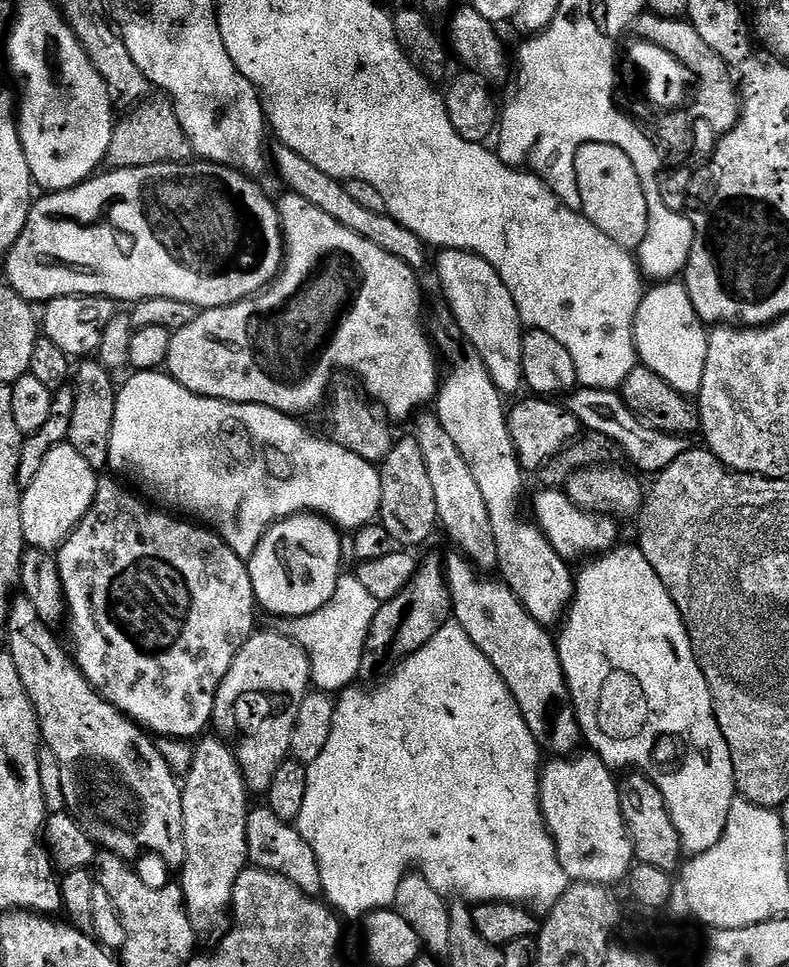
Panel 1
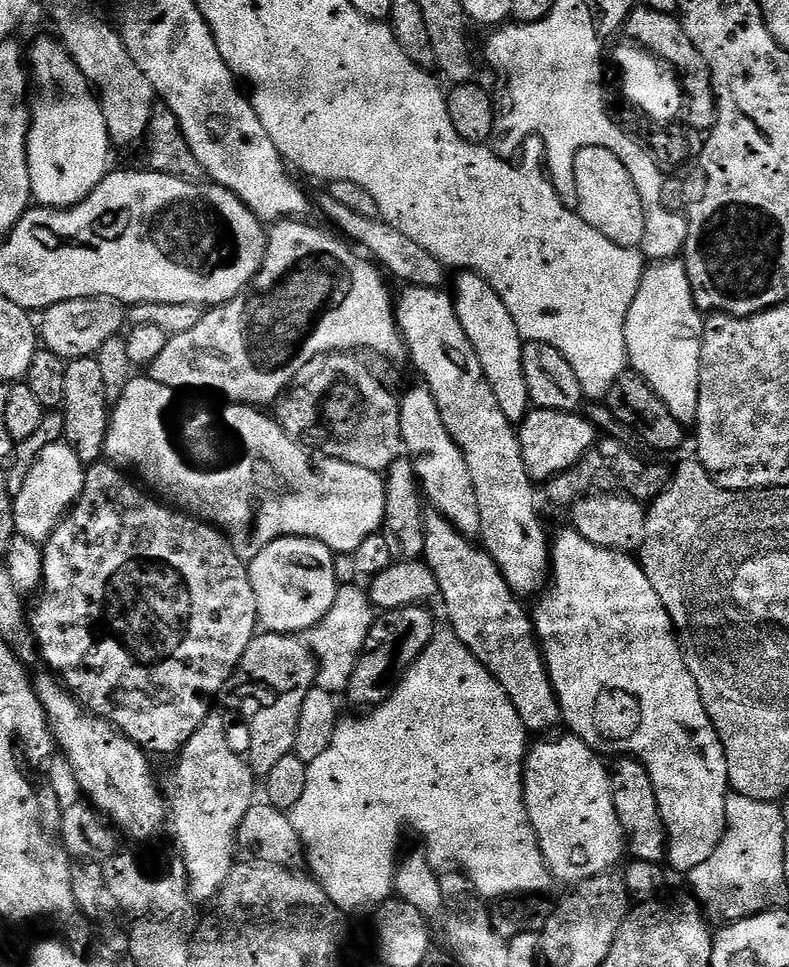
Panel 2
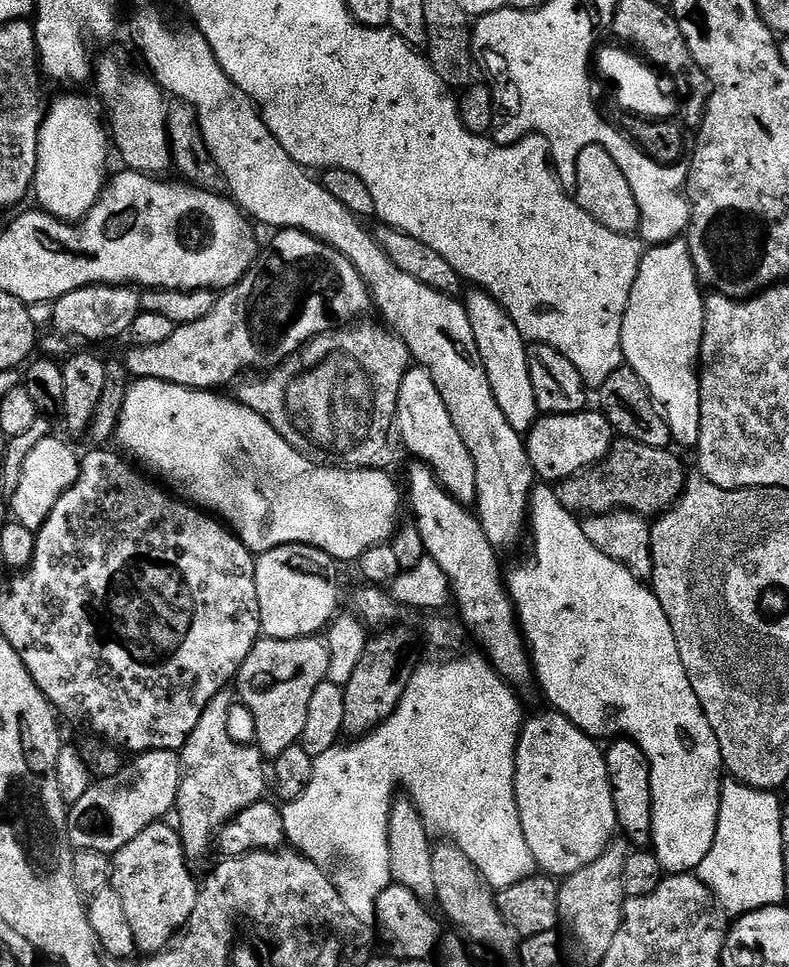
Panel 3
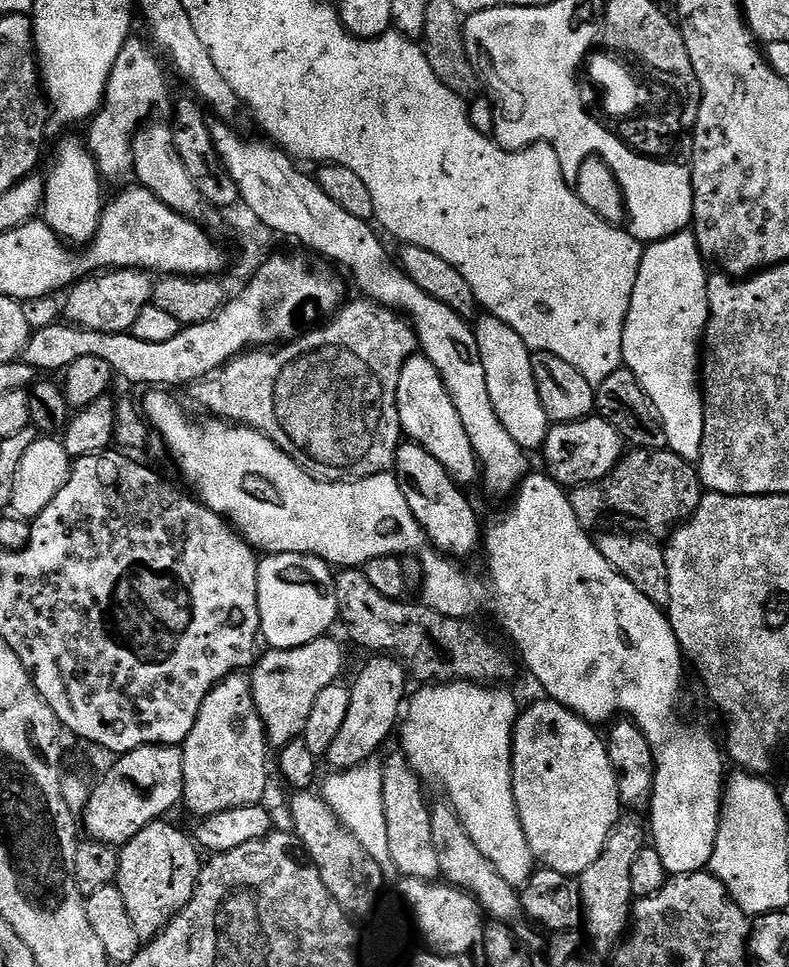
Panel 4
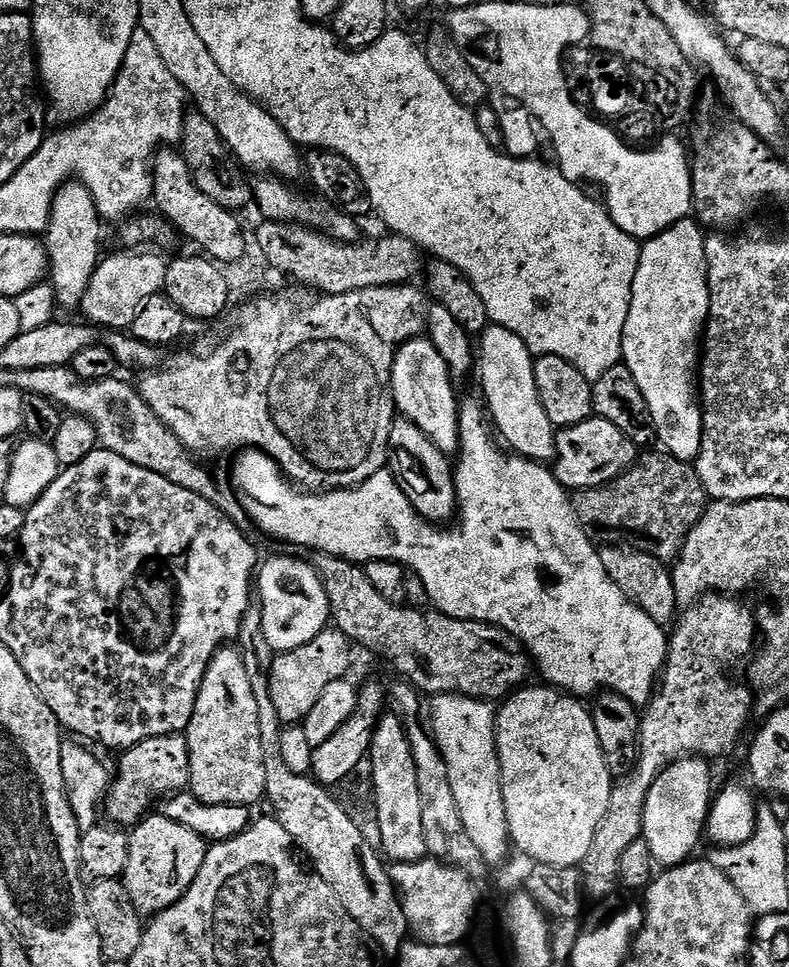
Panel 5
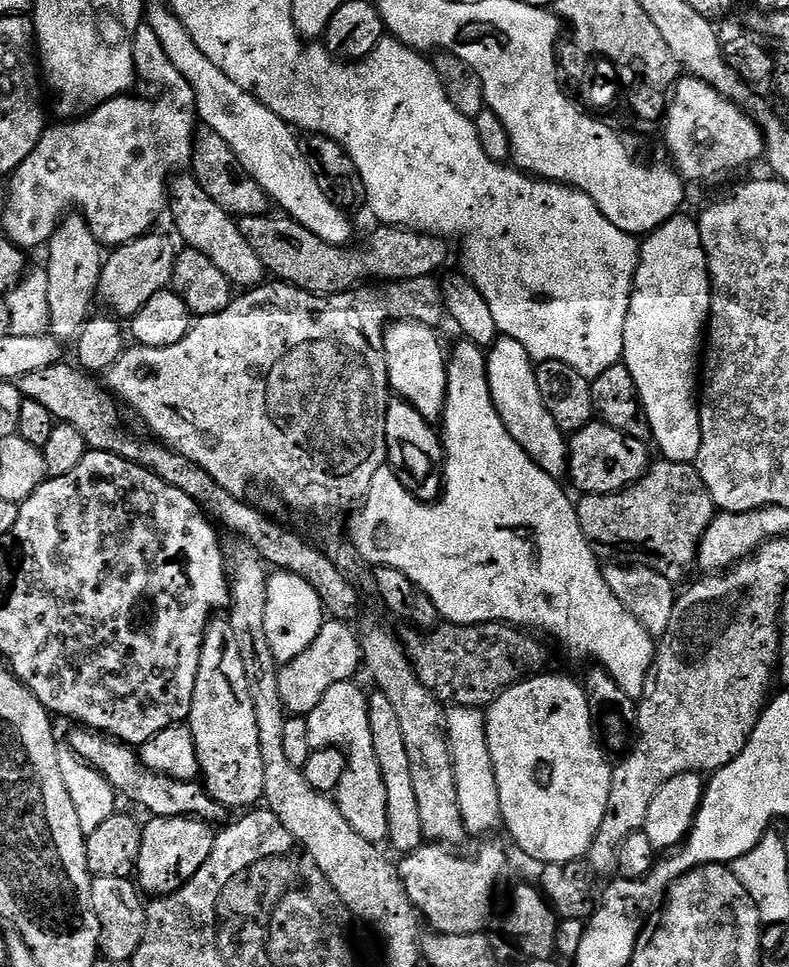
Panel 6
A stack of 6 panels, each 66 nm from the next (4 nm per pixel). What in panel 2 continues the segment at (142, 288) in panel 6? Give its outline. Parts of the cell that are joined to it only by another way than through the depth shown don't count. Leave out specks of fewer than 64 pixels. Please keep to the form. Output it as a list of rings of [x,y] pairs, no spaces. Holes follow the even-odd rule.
[[[91,296],[90,298],[78,298],[77,300],[63,300],[54,306],[43,309],[41,320],[38,320],[38,336],[43,347],[58,355],[64,361],[77,360],[87,356],[95,356],[98,350],[102,350],[105,342],[110,338],[121,335],[126,328],[126,308],[119,300],[111,300],[108,296]]]

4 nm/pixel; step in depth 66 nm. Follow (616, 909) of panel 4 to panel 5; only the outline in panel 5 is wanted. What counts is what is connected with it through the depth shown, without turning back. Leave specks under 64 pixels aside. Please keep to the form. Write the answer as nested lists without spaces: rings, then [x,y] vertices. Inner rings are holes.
[[[732,594],[702,596],[695,604],[685,607],[684,617],[682,612],[675,621],[658,691],[650,701],[649,712],[645,711],[640,721],[640,743],[634,767],[627,776],[613,783],[610,806],[586,858],[578,865],[589,897],[608,896],[618,888],[618,862],[626,846],[644,835],[646,798],[664,769],[675,760],[693,754],[701,758],[726,755],[739,742],[748,724],[748,715],[753,715],[751,691],[747,687],[739,688],[727,672],[727,668],[743,656],[751,657],[758,644],[757,617],[740,600],[743,599]]]

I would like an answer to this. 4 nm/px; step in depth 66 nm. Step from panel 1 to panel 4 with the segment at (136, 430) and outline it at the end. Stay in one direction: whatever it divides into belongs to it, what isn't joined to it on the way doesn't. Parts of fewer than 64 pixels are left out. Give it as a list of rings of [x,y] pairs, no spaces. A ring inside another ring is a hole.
[[[148,390],[142,399],[144,419],[153,433],[164,439],[178,471],[184,475],[197,500],[224,517],[248,545],[260,554],[310,554],[320,556],[337,569],[360,568],[370,558],[406,556],[425,547],[422,526],[414,518],[406,498],[391,471],[379,472],[361,480],[322,480],[311,476],[270,438],[247,426],[230,426],[229,421],[204,418],[199,424],[184,413],[184,408],[168,390]]]

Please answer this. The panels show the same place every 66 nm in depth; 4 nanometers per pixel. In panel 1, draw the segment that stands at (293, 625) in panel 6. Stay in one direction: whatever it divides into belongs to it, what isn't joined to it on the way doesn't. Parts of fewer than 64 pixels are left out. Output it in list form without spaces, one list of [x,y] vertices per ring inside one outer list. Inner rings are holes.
[[[301,514],[288,516],[272,525],[268,532],[258,542],[252,557],[246,561],[250,582],[254,586],[257,605],[264,608],[272,616],[293,618],[314,614],[335,592],[336,583],[340,580],[340,536],[335,524],[325,520],[319,514]]]

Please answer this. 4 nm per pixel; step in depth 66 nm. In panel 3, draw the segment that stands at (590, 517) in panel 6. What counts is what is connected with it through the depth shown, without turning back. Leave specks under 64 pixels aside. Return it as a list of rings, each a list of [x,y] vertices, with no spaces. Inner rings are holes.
[[[623,438],[612,441],[612,449],[601,464],[587,468],[576,476],[555,485],[556,497],[566,510],[581,517],[601,516],[604,512],[636,512],[645,518],[656,518],[668,511],[684,492],[684,464],[671,447],[642,446]]]

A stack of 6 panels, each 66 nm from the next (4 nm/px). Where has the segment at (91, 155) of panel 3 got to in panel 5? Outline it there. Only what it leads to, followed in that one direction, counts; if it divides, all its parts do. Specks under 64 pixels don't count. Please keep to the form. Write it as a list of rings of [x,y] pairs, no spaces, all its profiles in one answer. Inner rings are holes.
[[[69,182],[57,190],[52,203],[52,213],[48,219],[46,247],[50,265],[50,283],[56,290],[56,302],[61,309],[76,310],[80,307],[82,294],[86,294],[86,286],[102,259],[100,227],[102,221],[96,203],[84,184]]]

